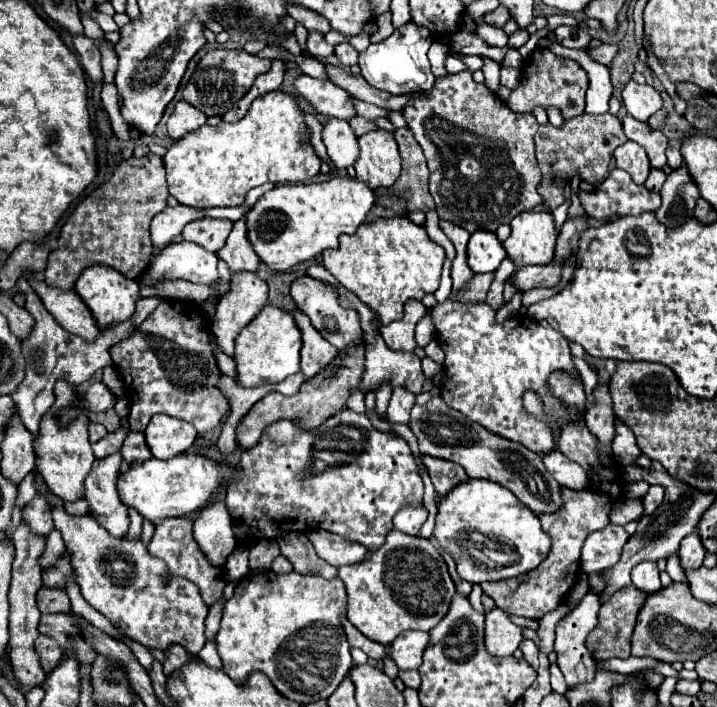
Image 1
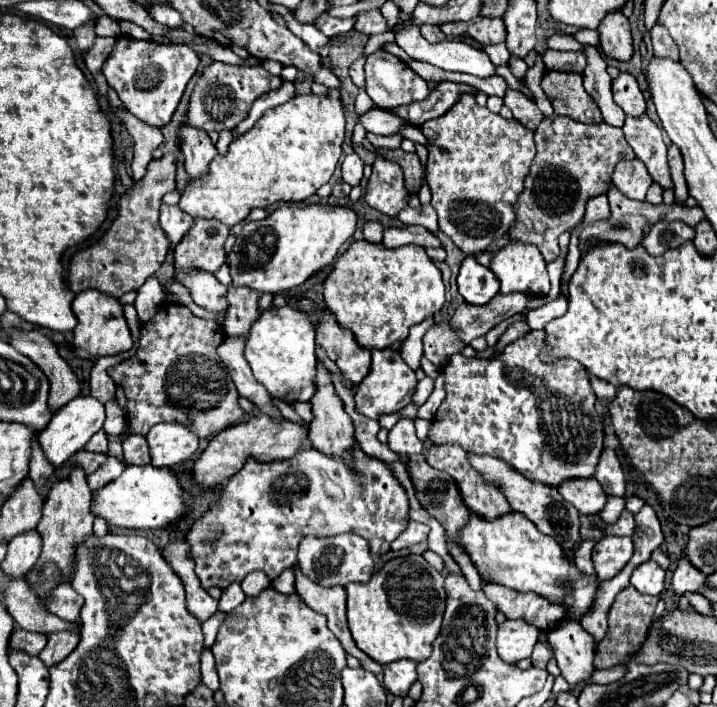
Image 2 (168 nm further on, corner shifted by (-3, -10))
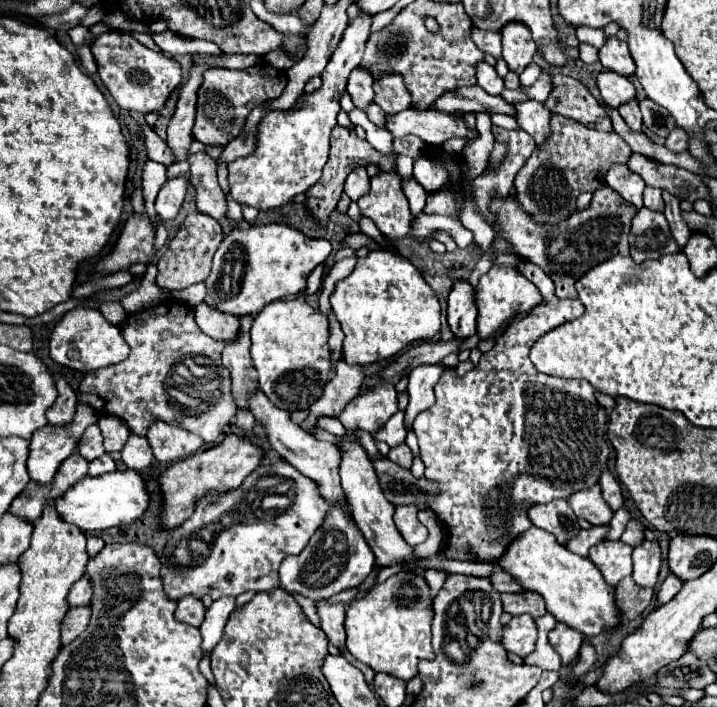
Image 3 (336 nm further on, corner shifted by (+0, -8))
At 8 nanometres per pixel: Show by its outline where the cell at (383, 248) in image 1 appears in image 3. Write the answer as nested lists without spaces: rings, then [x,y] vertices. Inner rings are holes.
[[[376,250],[368,252],[364,258],[358,258],[352,274],[336,282],[334,294],[330,296],[330,306],[344,332],[342,352],[348,364],[370,364],[386,360],[404,350],[408,344],[416,340],[428,340],[440,332],[440,302],[434,288],[426,282],[424,272],[418,266],[390,250]]]

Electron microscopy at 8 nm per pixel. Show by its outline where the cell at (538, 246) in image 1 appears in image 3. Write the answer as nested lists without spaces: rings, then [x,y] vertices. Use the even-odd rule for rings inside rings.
[[[492,266],[478,282],[476,286],[476,300],[478,300],[478,334],[480,338],[488,338],[492,334],[498,334],[498,330],[502,328],[502,324],[512,318],[514,314],[520,312],[528,312],[530,308],[538,306],[542,302],[542,294],[536,288],[536,284],[532,284],[528,278],[524,278],[524,274],[514,268],[514,266]]]

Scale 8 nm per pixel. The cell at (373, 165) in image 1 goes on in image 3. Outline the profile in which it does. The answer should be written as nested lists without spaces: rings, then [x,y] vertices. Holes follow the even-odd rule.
[[[378,172],[370,178],[370,192],[358,200],[360,212],[374,220],[378,230],[388,238],[402,238],[410,232],[410,222],[414,216],[410,216],[408,200],[402,192],[402,178],[396,172]]]

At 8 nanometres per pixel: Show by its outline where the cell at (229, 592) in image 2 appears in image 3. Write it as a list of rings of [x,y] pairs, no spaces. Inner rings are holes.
[[[224,596],[224,598],[214,600],[212,606],[208,608],[206,618],[204,618],[202,626],[200,626],[202,650],[204,652],[210,652],[214,648],[214,644],[218,644],[218,640],[222,638],[224,624],[226,624],[230,612],[234,610],[234,606],[236,606],[236,598],[234,596]]]

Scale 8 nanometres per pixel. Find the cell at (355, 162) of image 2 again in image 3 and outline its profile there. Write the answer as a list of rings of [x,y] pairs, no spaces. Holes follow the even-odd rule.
[[[362,166],[354,168],[348,178],[346,178],[346,184],[344,184],[344,192],[352,198],[352,200],[358,200],[360,196],[364,196],[366,192],[370,190],[370,182],[368,182],[368,174]]]

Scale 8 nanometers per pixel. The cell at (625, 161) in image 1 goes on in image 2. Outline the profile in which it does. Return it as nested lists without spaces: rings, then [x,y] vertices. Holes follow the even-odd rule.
[[[621,160],[615,166],[613,172],[613,184],[619,188],[627,198],[635,200],[645,200],[647,188],[653,184],[649,178],[649,172],[645,170],[645,164],[641,160]]]

